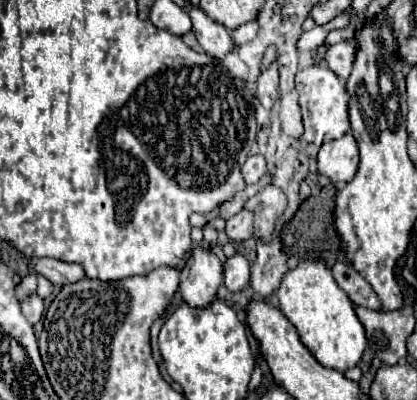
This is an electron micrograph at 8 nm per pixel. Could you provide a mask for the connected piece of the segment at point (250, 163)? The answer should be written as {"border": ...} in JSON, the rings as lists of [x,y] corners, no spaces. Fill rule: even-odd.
{"border":[[[249,156],[247,162],[243,164],[241,168],[241,174],[243,174],[243,180],[245,184],[257,184],[259,178],[265,174],[265,162],[263,162],[263,156]]]}

